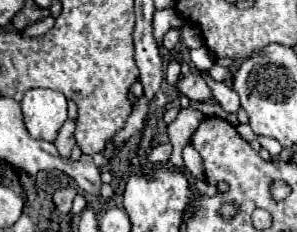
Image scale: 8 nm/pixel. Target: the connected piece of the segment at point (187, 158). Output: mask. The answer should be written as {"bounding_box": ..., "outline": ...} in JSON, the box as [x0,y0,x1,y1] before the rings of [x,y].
{"bounding_box":[184,144,204,178],"outline":[[[186,144],[184,146],[184,164],[188,168],[188,172],[196,178],[204,178],[204,166],[202,166],[202,160],[200,160],[200,154],[192,148],[192,144]]]}

